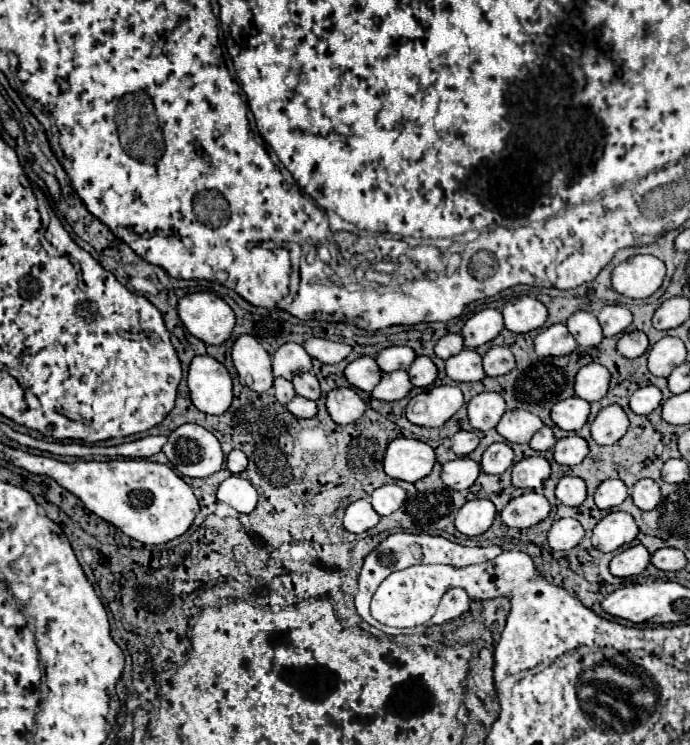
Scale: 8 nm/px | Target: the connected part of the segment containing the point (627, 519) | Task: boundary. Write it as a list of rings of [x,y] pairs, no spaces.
[[[610,512],[594,526],[592,544],[600,552],[616,552],[624,544],[630,544],[636,536],[638,536],[638,526],[630,514]]]

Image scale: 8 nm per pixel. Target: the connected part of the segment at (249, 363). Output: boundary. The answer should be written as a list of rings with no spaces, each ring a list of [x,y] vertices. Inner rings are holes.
[[[244,334],[234,342],[232,360],[238,370],[240,384],[254,392],[268,392],[274,384],[270,354],[258,344],[256,338]]]

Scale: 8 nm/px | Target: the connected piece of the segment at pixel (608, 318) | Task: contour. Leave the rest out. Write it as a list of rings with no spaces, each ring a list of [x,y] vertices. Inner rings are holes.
[[[620,304],[604,306],[598,314],[598,322],[604,330],[604,336],[616,336],[628,330],[628,326],[632,324],[632,312]]]

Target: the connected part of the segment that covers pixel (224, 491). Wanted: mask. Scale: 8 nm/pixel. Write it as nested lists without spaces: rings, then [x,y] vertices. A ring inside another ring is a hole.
[[[230,476],[224,480],[218,488],[218,500],[232,506],[236,512],[246,512],[250,514],[256,508],[258,502],[258,492],[256,488],[242,476]]]

